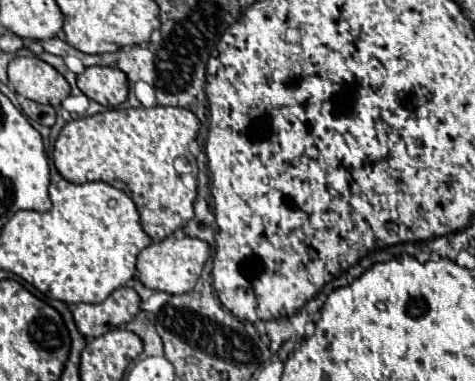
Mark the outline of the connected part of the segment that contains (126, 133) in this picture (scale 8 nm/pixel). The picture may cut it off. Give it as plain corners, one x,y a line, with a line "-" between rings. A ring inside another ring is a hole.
173,106
111,108
95,116
77,118
65,124
55,142
53,160
55,160
59,174
73,184
103,180
123,190
127,196
131,196
141,214
143,230
153,238
153,242
159,242
171,236
177,228
185,226
193,218
193,202
197,198
197,164
195,164
193,154
189,152
189,144
197,138
199,128
201,128
199,118
187,108
173,108
-
177,156
185,156
191,162
193,172
179,174
173,168
173,160

